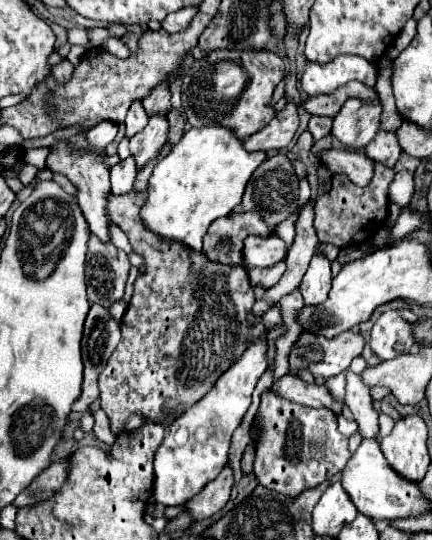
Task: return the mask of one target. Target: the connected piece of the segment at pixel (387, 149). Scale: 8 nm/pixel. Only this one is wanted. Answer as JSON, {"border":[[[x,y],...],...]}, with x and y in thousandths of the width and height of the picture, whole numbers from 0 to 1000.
{"border":[[[877,244],[873,256],[863,256],[854,270],[845,270],[845,289],[854,289],[868,300],[891,304],[896,311],[914,307],[924,285],[928,285],[928,270],[919,263],[919,252],[900,244]]]}

